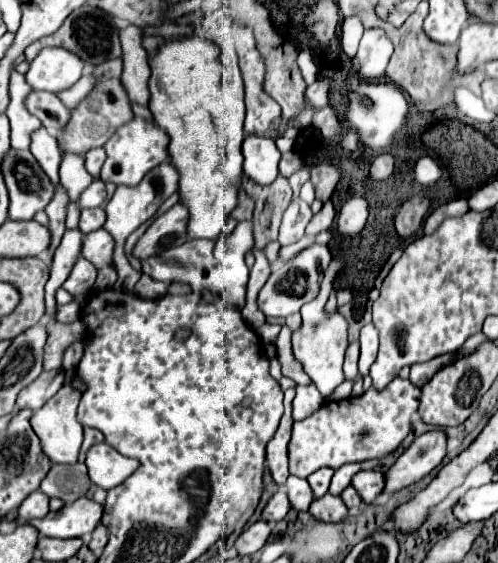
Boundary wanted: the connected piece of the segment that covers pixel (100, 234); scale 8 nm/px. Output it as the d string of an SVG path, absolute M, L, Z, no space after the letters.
M105 229L89 233L83 239L83 249L81 249L83 257L89 259L99 269L95 289L111 287L117 281L117 272L112 257L113 245L115 245L115 239Z

